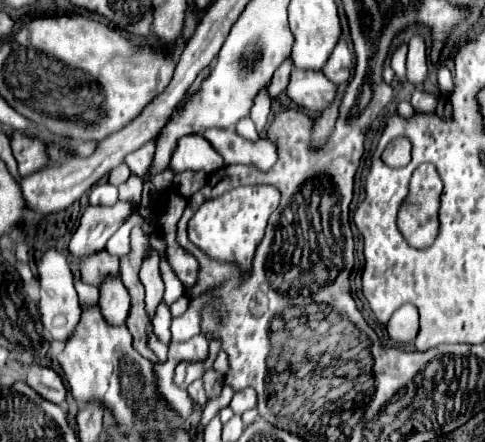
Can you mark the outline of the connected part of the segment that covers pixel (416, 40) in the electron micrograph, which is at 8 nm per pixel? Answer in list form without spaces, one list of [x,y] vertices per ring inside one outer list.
[[[413,34],[407,52],[407,84],[421,84],[427,76],[427,46],[421,34]]]

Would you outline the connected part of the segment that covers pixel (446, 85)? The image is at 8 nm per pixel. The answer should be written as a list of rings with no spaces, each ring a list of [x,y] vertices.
[[[441,66],[441,70],[437,72],[437,84],[439,84],[441,94],[447,98],[451,94],[451,88],[453,88],[453,76],[451,76],[447,66]]]

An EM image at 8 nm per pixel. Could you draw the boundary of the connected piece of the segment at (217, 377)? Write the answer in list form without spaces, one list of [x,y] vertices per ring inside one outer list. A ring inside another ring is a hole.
[[[207,370],[203,374],[203,384],[205,384],[205,392],[209,398],[213,398],[221,392],[221,378],[223,378],[223,374],[215,372],[215,370]]]

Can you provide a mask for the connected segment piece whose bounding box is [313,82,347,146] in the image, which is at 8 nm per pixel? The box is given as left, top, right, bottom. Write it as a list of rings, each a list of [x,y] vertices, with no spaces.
[[[347,82],[339,84],[337,86],[337,98],[333,100],[333,104],[315,120],[315,126],[313,126],[313,144],[321,144],[327,140],[327,136],[331,134],[333,130],[333,124],[337,120],[337,110],[339,110],[339,104],[343,100],[343,94],[345,94],[345,88],[347,88]]]

